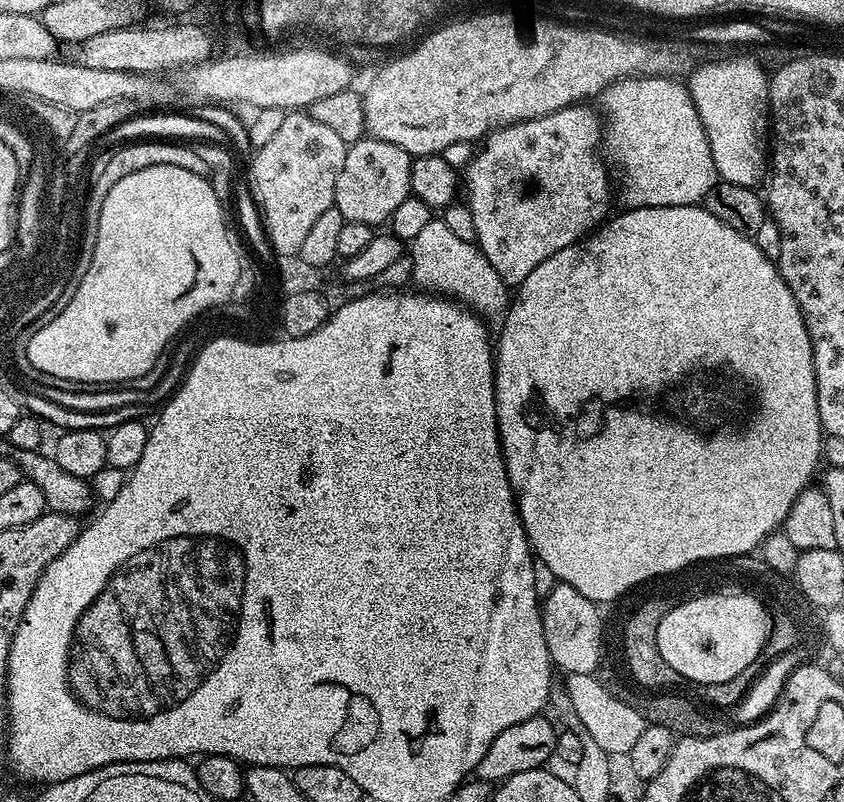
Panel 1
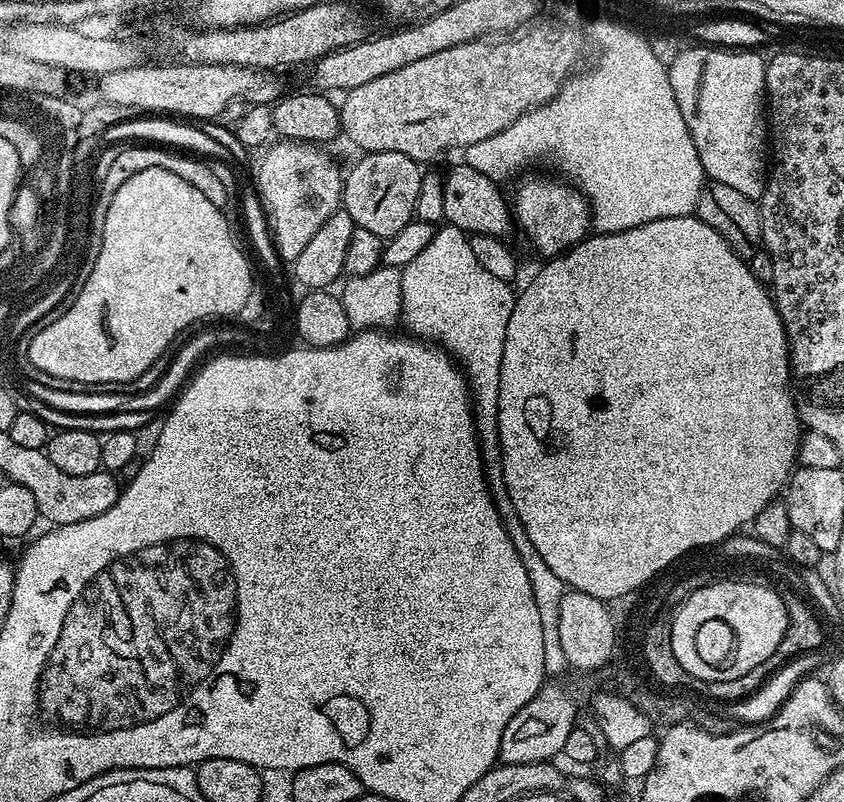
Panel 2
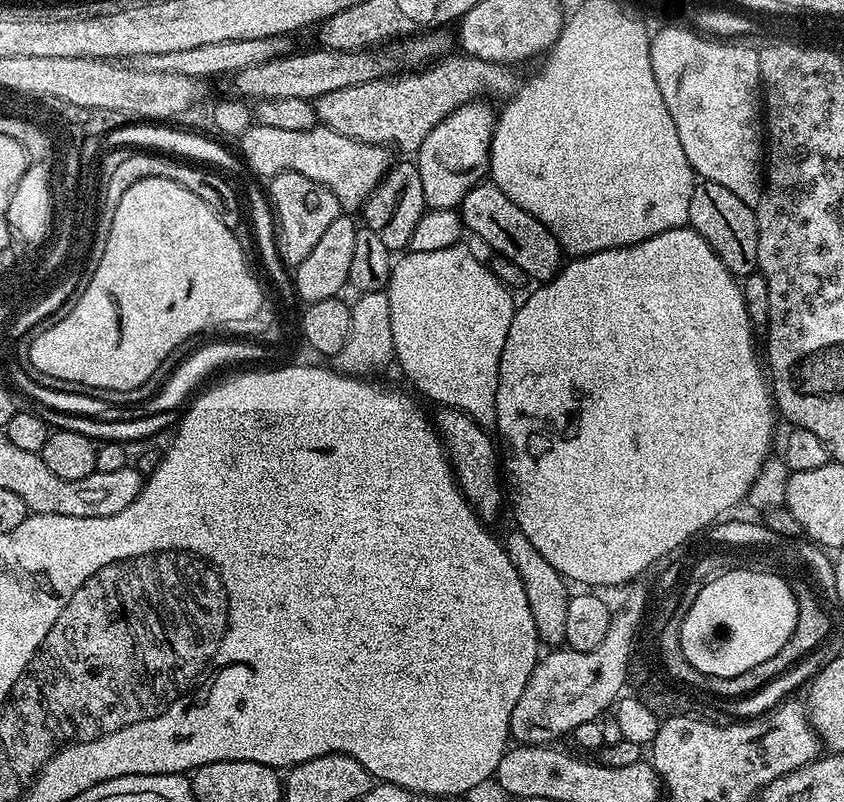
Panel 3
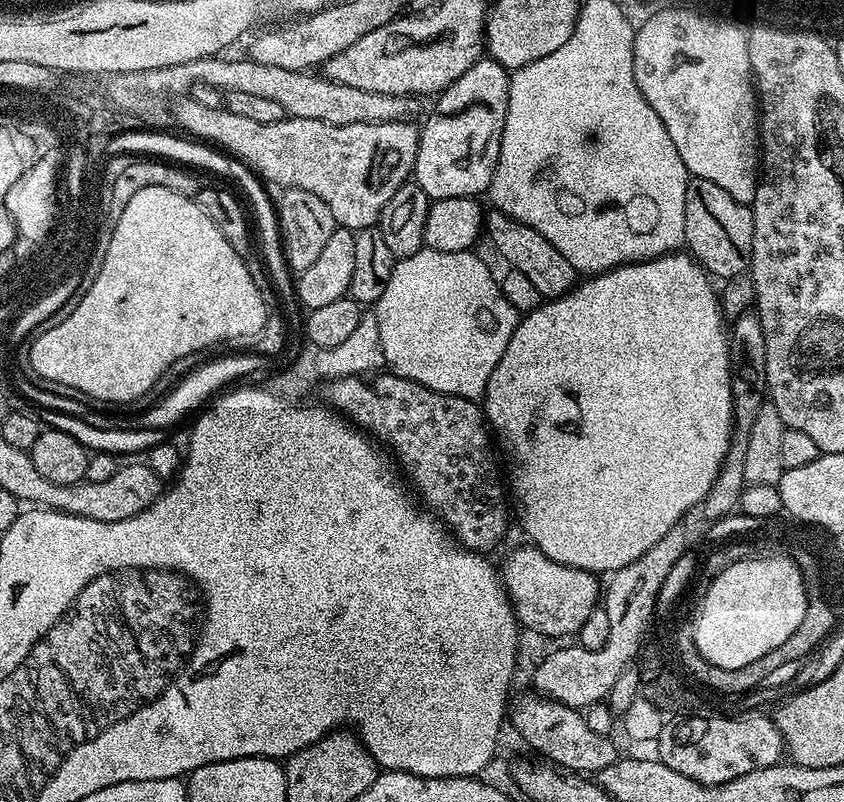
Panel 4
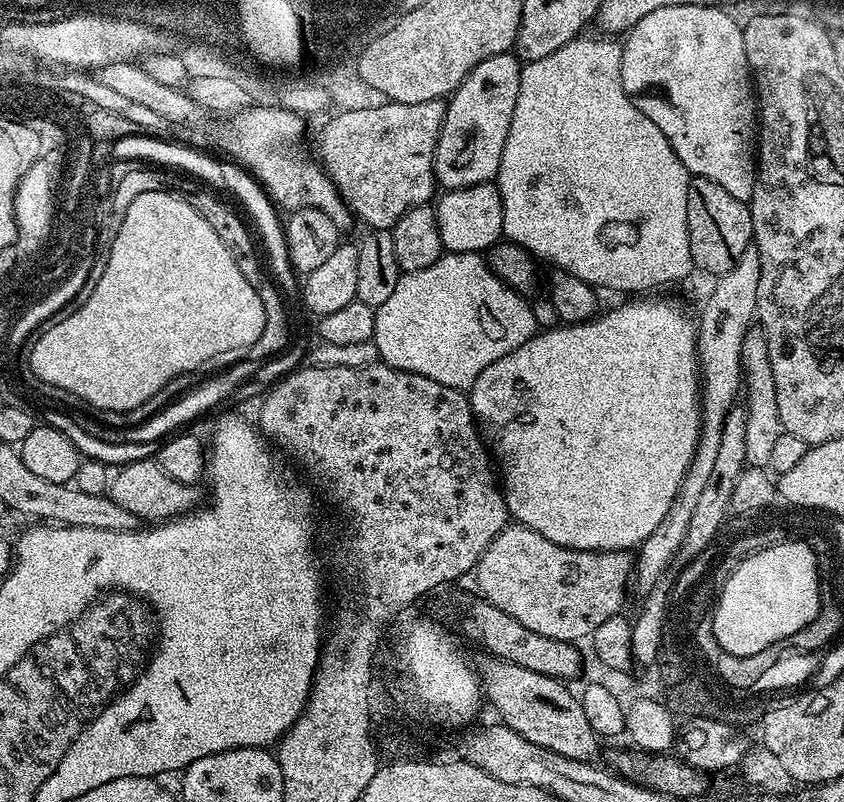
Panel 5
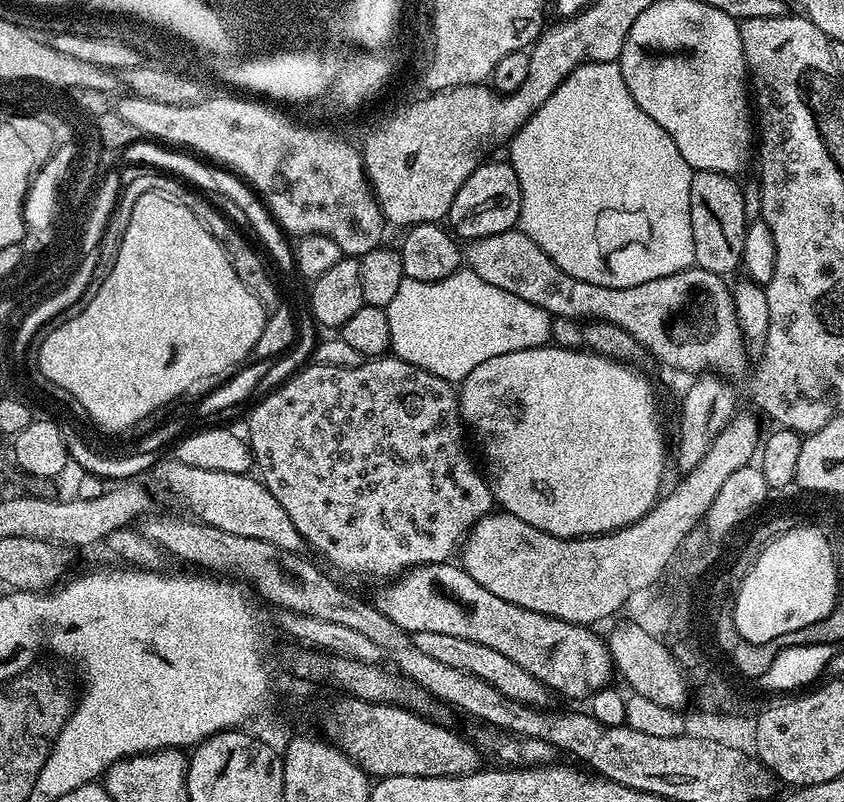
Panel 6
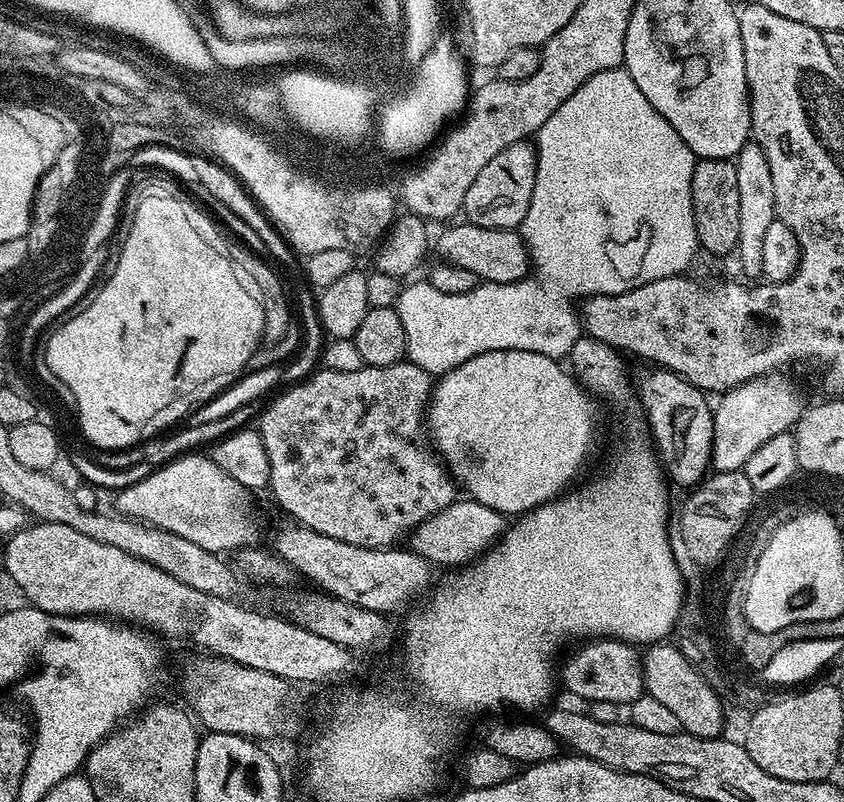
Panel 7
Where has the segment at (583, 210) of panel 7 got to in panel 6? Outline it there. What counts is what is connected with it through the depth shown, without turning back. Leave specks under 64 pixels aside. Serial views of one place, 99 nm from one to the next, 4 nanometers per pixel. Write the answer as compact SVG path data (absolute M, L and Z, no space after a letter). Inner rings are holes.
M594 62L578 66L517 130L507 148L506 160L512 165L514 174L518 174L520 187L519 231L526 233L559 268L566 270L566 274L576 276L582 282L594 282L594 286L625 288L639 286L641 282L650 282L654 278L666 278L666 274L678 274L695 265L694 230L690 230L690 182L694 170L686 158L678 154L678 146L674 146L670 134L666 134L666 130L662 130L662 126L658 126L638 102L634 102L634 94L630 94L626 78L622 78L619 63ZM464 266L459 272L450 274L450 278L442 278L438 282L418 282L405 278L402 286L398 286L398 291L394 294L394 299L387 306L388 321L390 322L390 342L392 343L391 355L397 356L402 362L410 362L410 366L418 366L422 370L430 370L438 378L449 382L459 382L474 370L474 366L482 366L486 358L498 358L498 354L510 354L514 350L530 350L531 348L543 348L549 343L552 336L553 317L549 316L546 310L518 298L518 294L510 294L506 290L498 290L498 286L490 286L490 282L482 282L478 274L474 274L472 269Z

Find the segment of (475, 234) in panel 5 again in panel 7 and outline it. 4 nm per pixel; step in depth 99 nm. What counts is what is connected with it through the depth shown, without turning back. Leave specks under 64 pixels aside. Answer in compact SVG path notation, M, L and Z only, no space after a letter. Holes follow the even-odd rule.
M521 142L514 146L506 146L502 154L490 158L490 162L482 166L478 178L474 178L470 190L466 190L463 219L474 226L519 229L520 223L526 218L526 210L530 210L535 173L536 150L531 143Z

